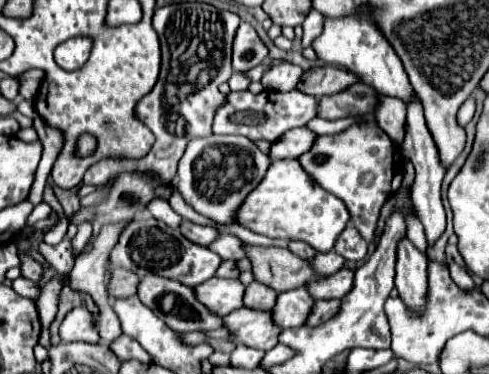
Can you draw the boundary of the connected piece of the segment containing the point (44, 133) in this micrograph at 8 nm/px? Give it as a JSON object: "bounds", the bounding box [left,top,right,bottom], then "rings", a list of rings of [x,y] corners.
{"bounds":[28,117,64,205],"rings":[[[42,117],[34,119],[34,129],[38,131],[38,137],[42,142],[43,152],[39,165],[36,170],[35,180],[28,197],[34,205],[42,202],[42,195],[50,175],[54,161],[60,153],[60,147],[63,145],[64,133],[50,123],[46,123]]]}

